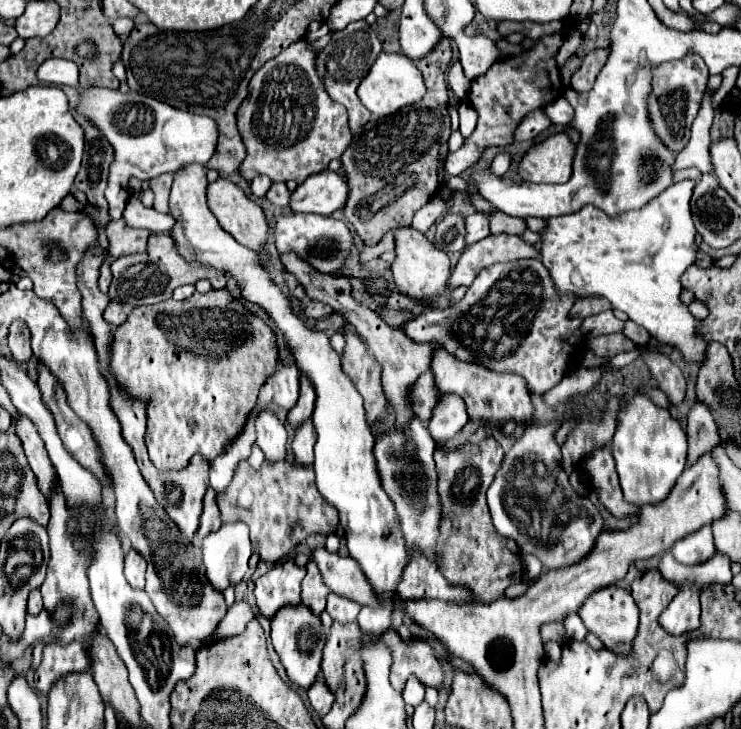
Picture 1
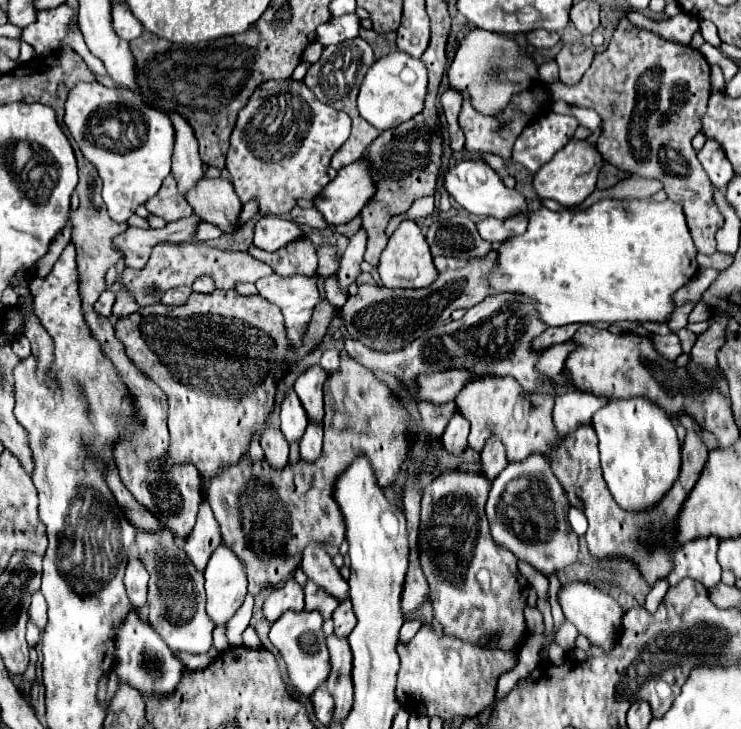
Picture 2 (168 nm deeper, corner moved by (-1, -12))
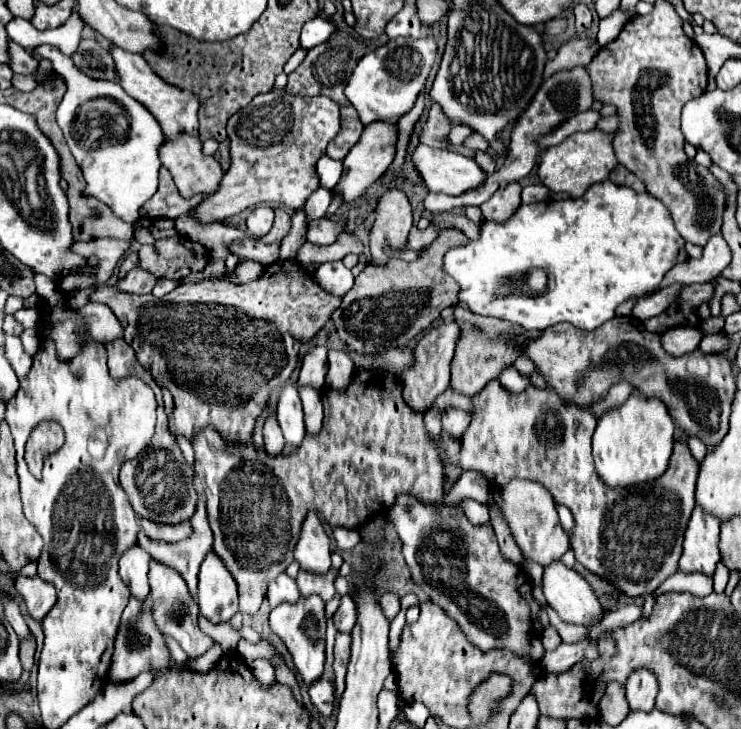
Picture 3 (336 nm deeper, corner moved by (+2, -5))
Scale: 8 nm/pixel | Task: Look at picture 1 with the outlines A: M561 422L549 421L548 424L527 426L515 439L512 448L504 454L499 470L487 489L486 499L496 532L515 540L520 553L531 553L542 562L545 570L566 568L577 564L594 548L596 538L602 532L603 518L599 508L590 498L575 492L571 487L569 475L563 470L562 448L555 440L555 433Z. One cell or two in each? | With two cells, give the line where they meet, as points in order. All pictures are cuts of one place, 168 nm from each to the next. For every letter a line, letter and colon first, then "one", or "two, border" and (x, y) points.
A: one

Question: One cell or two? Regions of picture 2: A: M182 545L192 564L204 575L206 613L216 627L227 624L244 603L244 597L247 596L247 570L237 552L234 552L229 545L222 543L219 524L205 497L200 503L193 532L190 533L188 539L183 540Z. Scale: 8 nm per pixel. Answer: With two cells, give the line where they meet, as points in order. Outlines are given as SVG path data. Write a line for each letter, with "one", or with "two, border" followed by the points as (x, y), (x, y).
A: two, border (221, 543), (211, 552), (205, 568), (201, 571)

